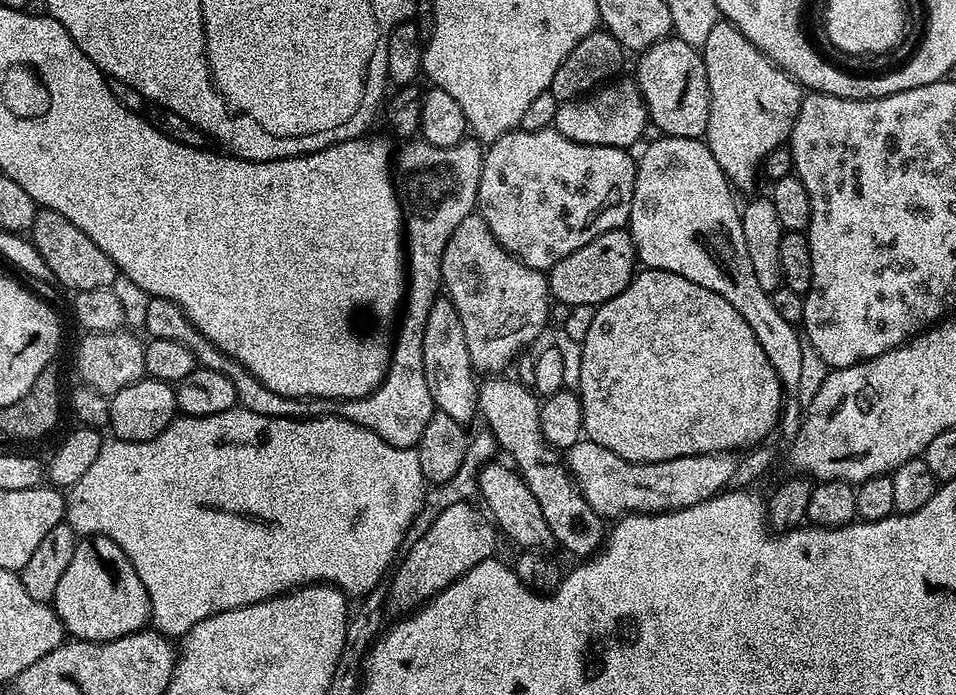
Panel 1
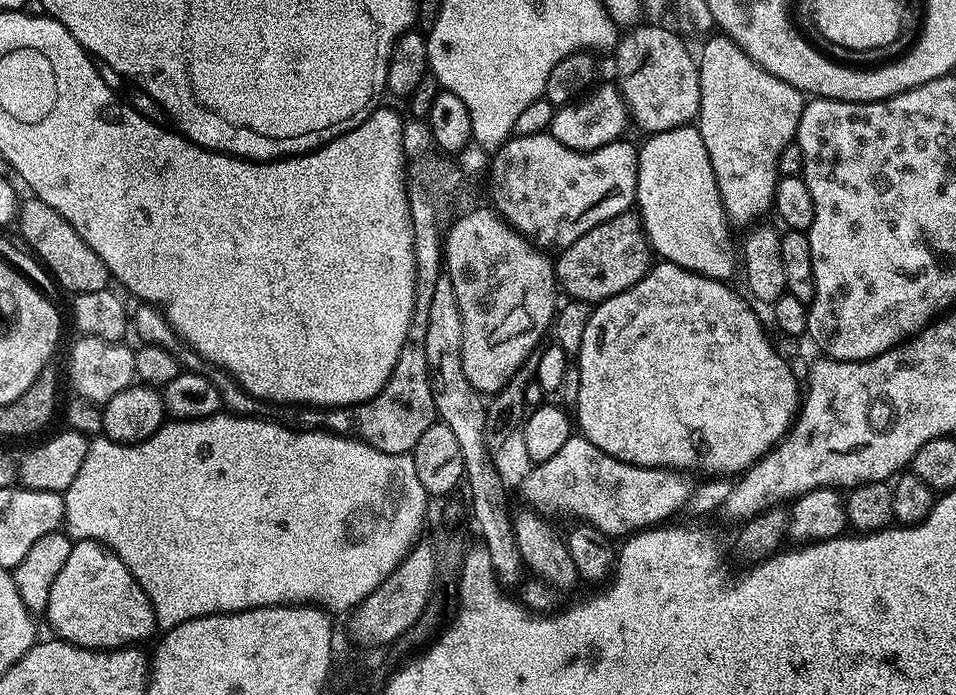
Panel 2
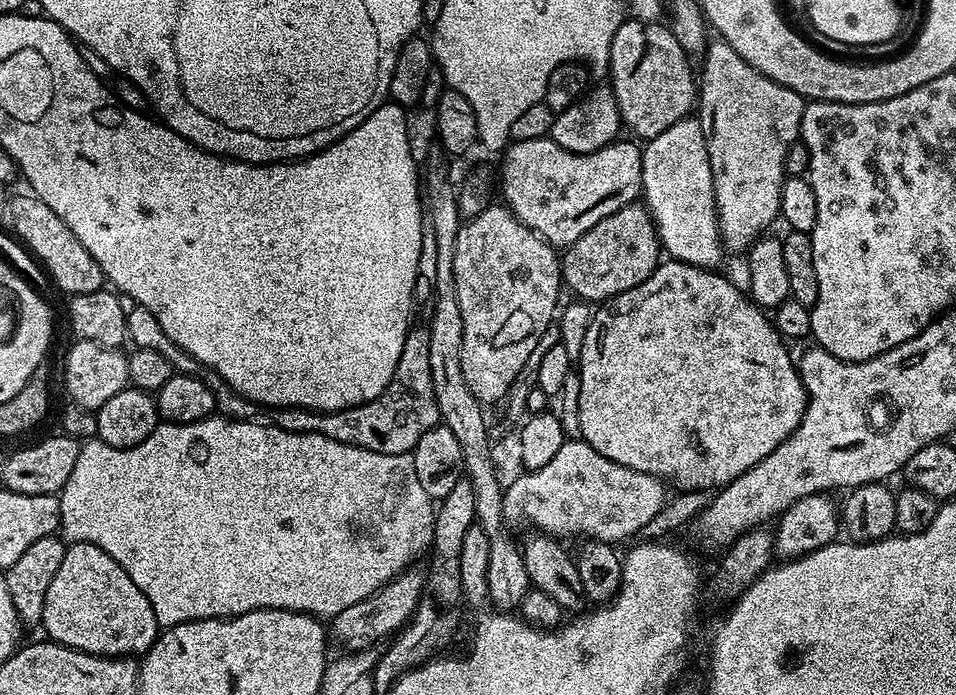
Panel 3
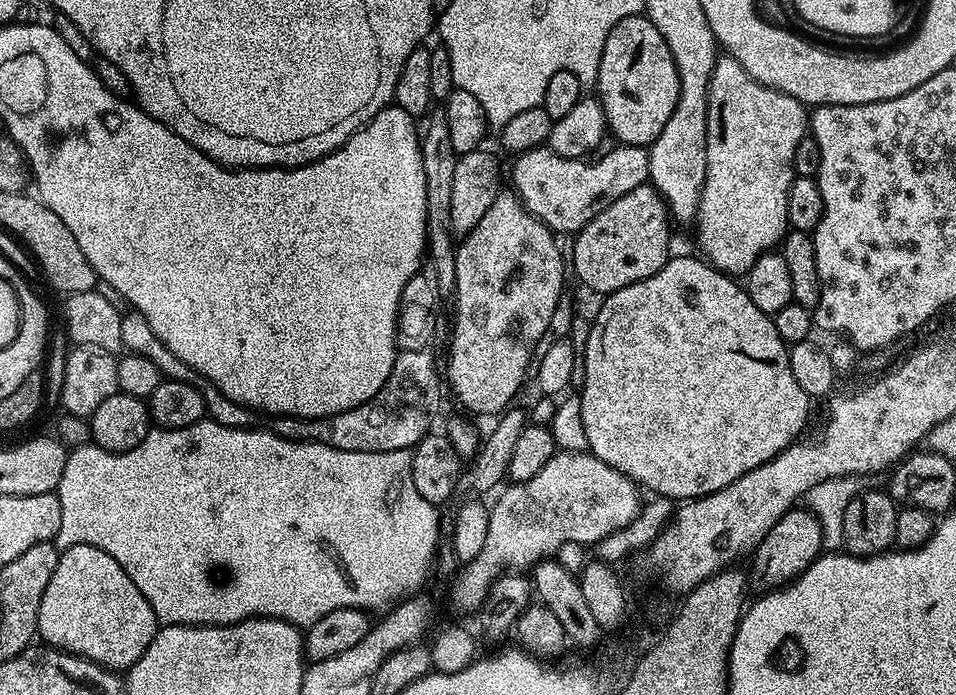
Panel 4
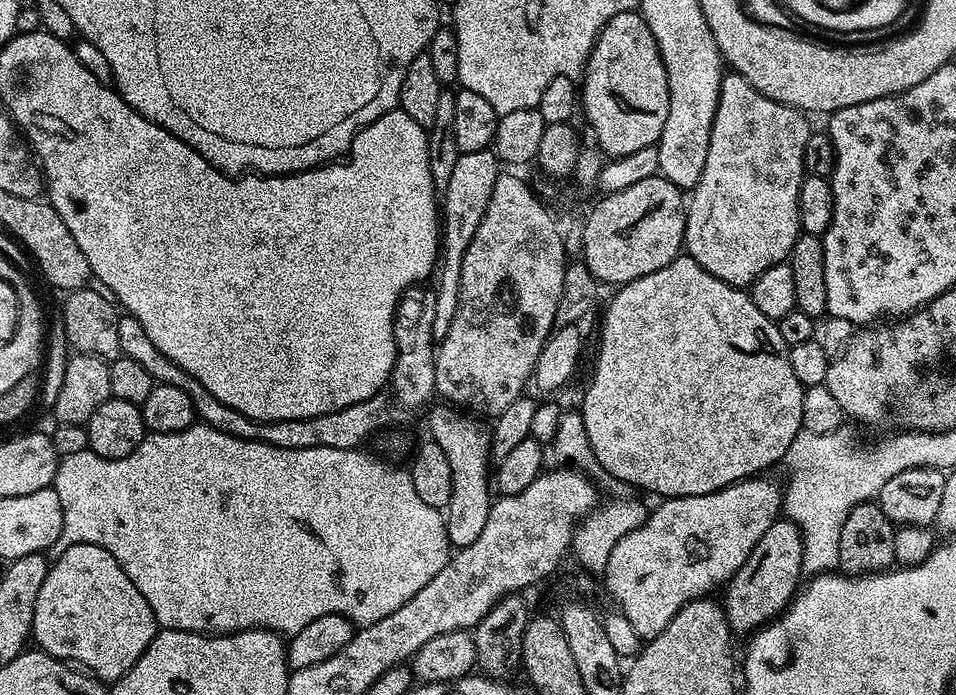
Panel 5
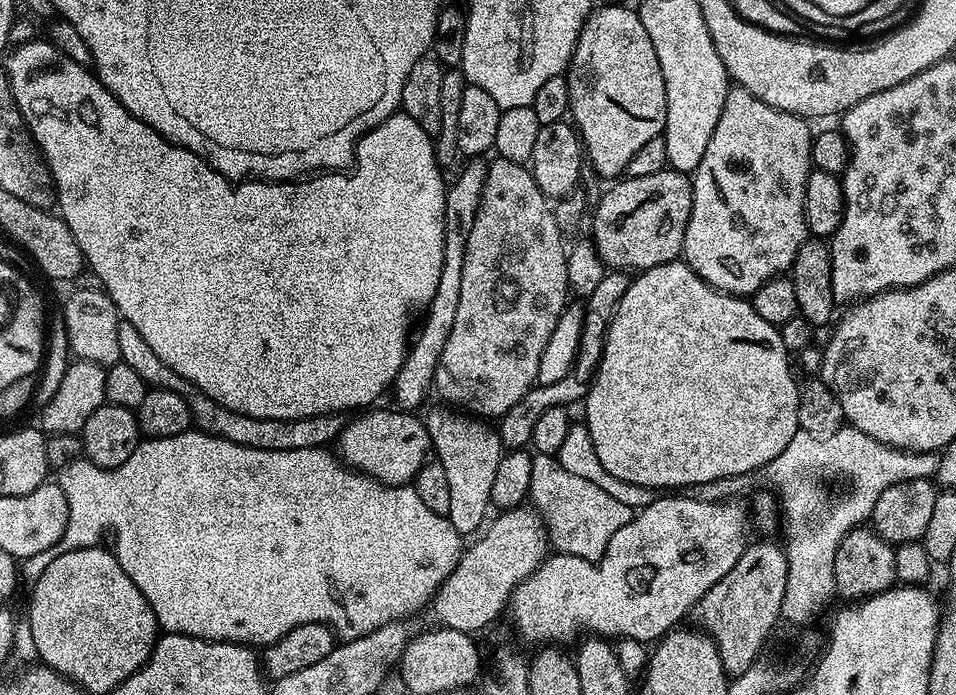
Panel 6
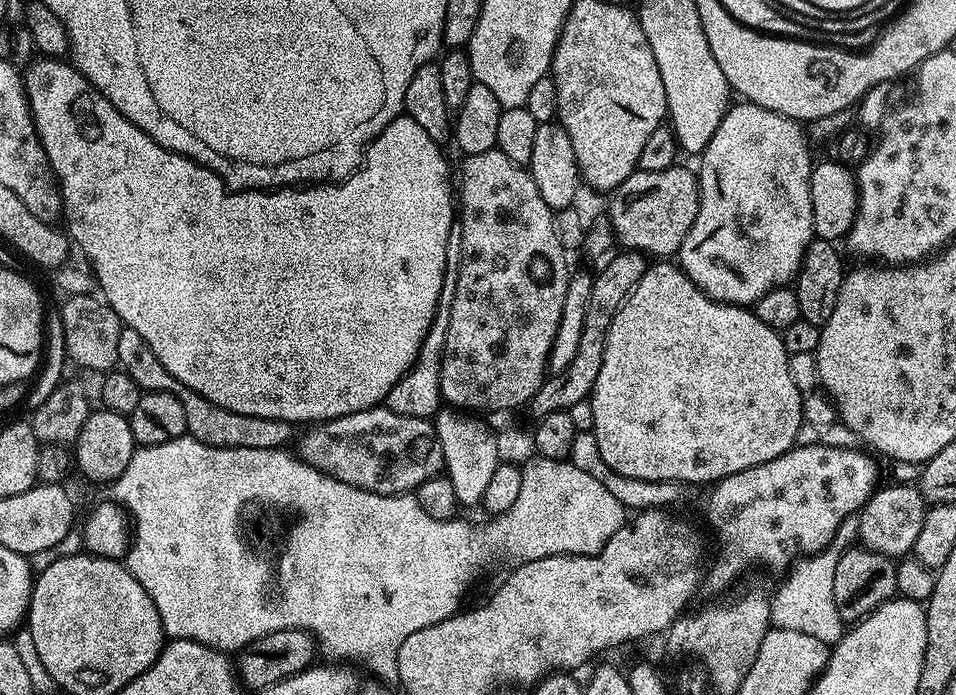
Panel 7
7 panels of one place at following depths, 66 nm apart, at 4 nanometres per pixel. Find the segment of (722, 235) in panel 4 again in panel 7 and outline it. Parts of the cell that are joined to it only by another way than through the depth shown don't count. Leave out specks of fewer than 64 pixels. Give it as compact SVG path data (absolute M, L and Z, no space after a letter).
M736 103L725 112L714 138L699 157L700 209L682 242L678 264L712 300L752 306L771 288L783 288L795 281L806 246L814 238L808 185L814 159L808 153L809 137L797 121L757 104Z

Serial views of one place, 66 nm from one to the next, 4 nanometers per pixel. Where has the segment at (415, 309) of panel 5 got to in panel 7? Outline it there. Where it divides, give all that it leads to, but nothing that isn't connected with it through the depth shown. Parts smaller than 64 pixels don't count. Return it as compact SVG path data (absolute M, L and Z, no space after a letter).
M124 326L121 327L118 334L118 365L134 382L138 382L141 390L146 392L169 392L182 402L182 410L186 410L186 426L188 427L187 435L193 436L198 442L206 446L215 448L253 448L254 450L270 450L271 448L284 448L292 440L291 420L271 420L261 416L247 416L238 414L234 410L226 410L222 406L214 406L210 398L202 398L194 390L190 390L158 358L154 355L154 350L142 342L142 334L138 330Z

